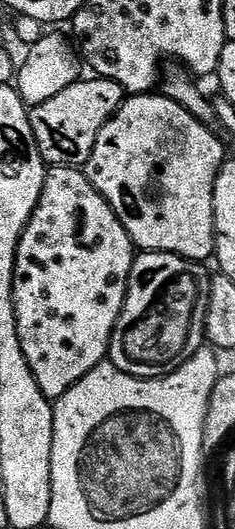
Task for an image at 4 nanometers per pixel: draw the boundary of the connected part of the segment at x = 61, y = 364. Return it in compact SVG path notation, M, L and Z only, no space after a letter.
M50 166L44 180L44 192L16 252L16 328L20 328L20 348L28 356L28 368L40 384L40 392L56 400L68 392L92 368L107 361L110 337L118 323L126 299L126 285L136 257L134 241L120 224L116 212L100 196L85 173L77 166Z

